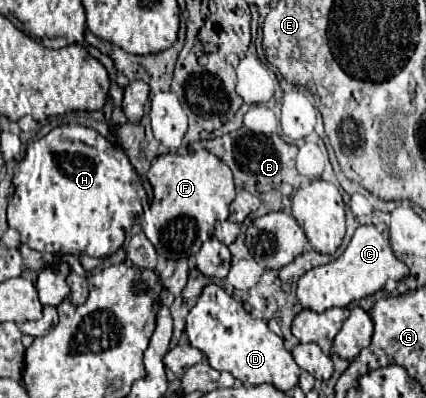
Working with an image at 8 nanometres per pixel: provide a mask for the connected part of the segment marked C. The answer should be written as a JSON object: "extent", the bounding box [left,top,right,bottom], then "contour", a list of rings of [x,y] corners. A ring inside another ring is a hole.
{"extent":[297,224,409,312],"contour":[[[373,224],[359,226],[347,246],[347,250],[333,262],[317,266],[303,274],[297,284],[297,300],[303,308],[313,312],[325,312],[327,308],[345,308],[355,300],[371,296],[387,284],[387,280],[403,280],[409,276],[409,268],[393,254],[389,236],[379,232]]]}

